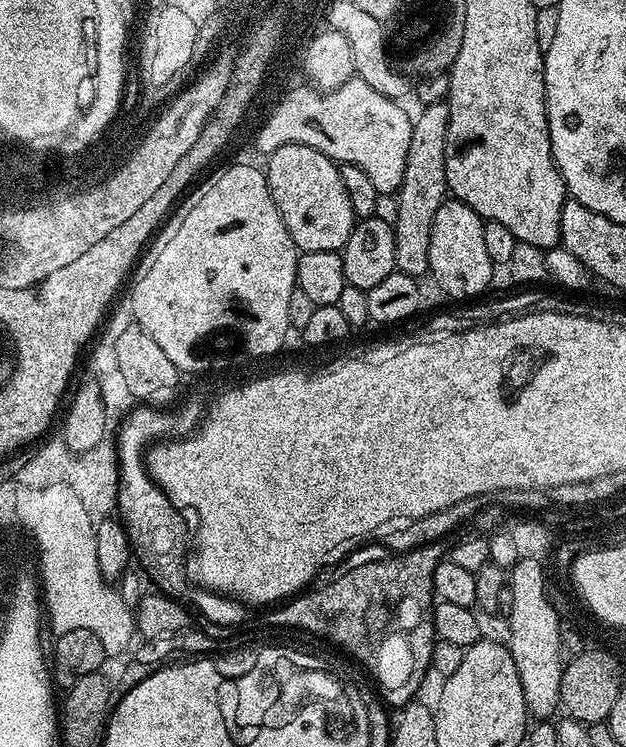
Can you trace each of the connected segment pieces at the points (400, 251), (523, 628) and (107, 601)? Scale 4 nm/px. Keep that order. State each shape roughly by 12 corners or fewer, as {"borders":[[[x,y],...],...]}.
{"borders":[[[449,108],[413,119],[396,193],[397,271],[429,271],[430,230],[448,196]],[[545,565],[510,569],[506,643],[529,717],[561,707],[560,616]],[[68,488],[28,496],[56,636],[90,630],[105,657],[137,635],[98,570],[96,532]]]}

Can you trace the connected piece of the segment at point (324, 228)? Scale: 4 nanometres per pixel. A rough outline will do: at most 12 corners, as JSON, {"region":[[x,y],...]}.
{"region":[[326,154],[267,157],[274,202],[300,252],[340,252],[358,217]]}

